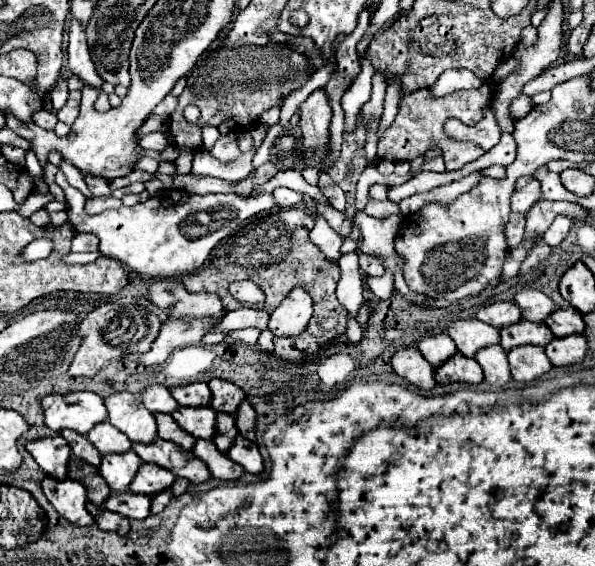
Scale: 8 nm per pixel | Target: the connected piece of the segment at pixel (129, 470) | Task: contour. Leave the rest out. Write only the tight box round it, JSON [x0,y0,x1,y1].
[99,451,143,493]

